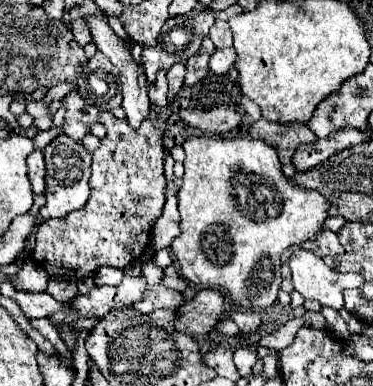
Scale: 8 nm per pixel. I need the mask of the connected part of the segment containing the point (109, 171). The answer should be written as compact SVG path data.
M170 104L158 116L154 110L150 112L148 120L134 130L126 120L118 120L112 112L100 112L100 124L106 128L106 138L102 138L100 146L92 152L92 176L90 176L90 200L82 210L68 214L64 220L50 220L44 222L36 234L36 246L32 250L32 258L38 266L42 266L50 278L86 278L92 276L100 266L114 266L124 268L126 264L134 262L146 252L150 230L158 216L162 214L164 206L164 148L162 148L162 134L166 128L166 120L170 116Z

